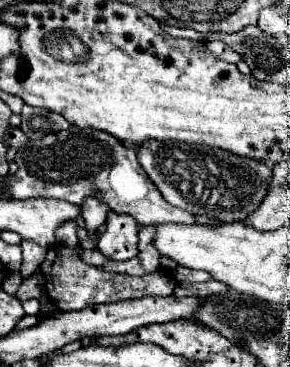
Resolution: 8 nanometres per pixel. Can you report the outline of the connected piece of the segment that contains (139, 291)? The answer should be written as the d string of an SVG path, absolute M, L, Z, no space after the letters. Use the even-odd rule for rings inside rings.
M53 244L49 246L47 258L41 264L41 272L47 278L45 282L47 296L61 312L73 312L73 310L83 310L85 306L133 300L143 296L171 296L177 286L173 274L167 270L157 270L153 274L143 274L143 276L121 276L117 272L107 272L101 266L85 264L81 252L83 252L81 246Z

